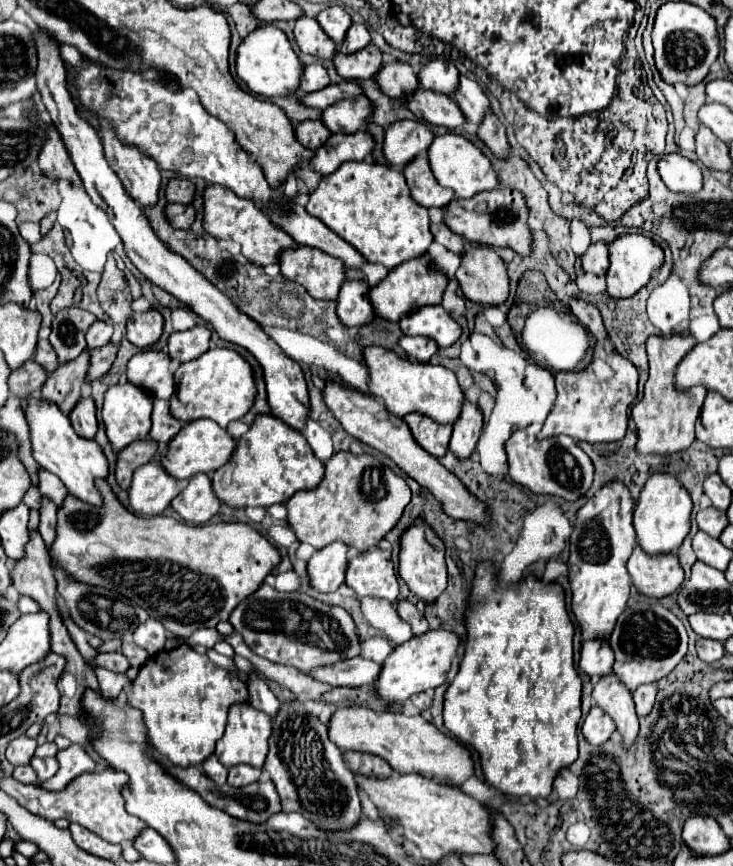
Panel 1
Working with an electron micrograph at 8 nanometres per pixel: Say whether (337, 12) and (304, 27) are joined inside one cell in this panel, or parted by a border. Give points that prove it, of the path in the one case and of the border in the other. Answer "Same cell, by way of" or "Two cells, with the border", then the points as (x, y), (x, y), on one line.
Two cells, with the border (316, 18), (325, 34), (332, 38), (338, 44), (338, 47)

